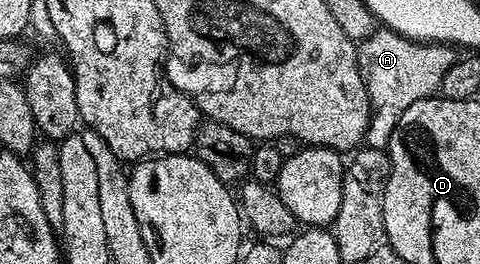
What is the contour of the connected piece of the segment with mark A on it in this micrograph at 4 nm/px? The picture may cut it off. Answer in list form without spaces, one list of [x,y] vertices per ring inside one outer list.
[[[378,30],[360,41],[357,61],[371,105],[369,129],[364,138],[368,147],[388,149],[391,134],[399,118],[403,118],[403,110],[407,110],[411,102],[419,102],[440,89],[443,74],[447,74],[453,65],[453,52],[454,49],[446,43],[412,40],[390,30]]]

